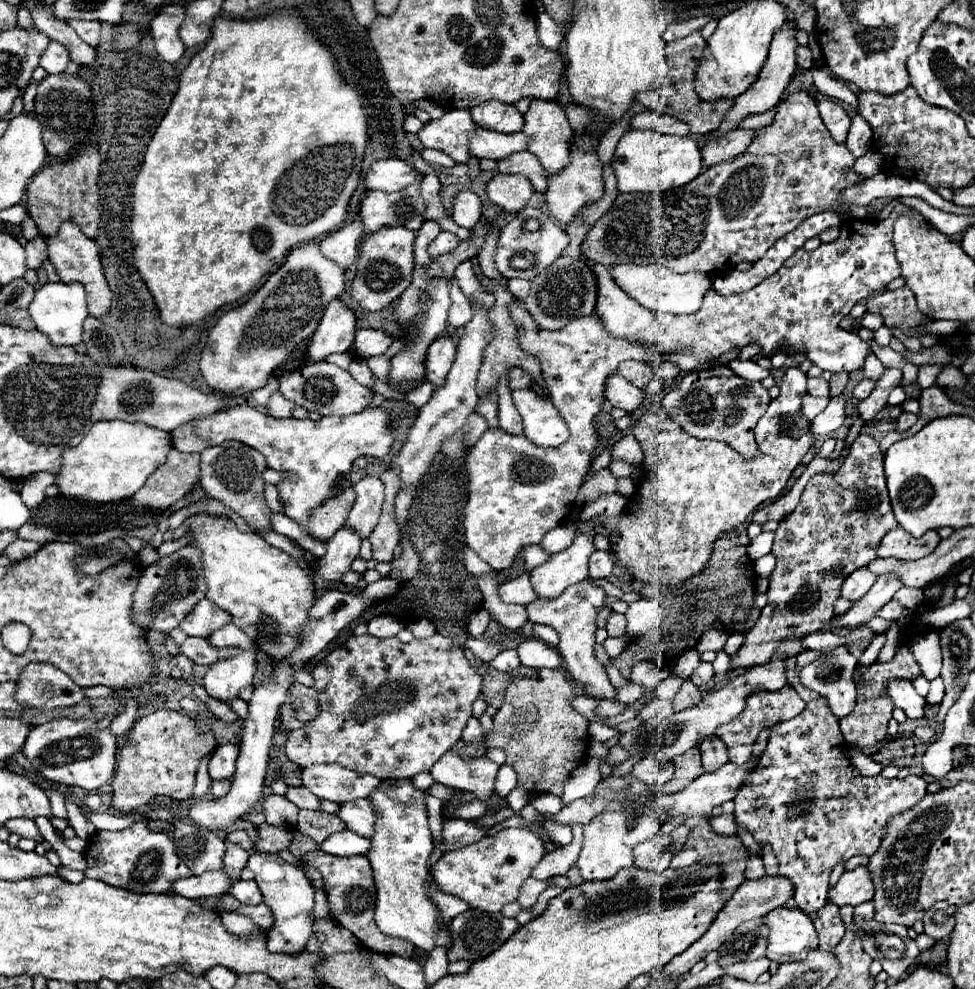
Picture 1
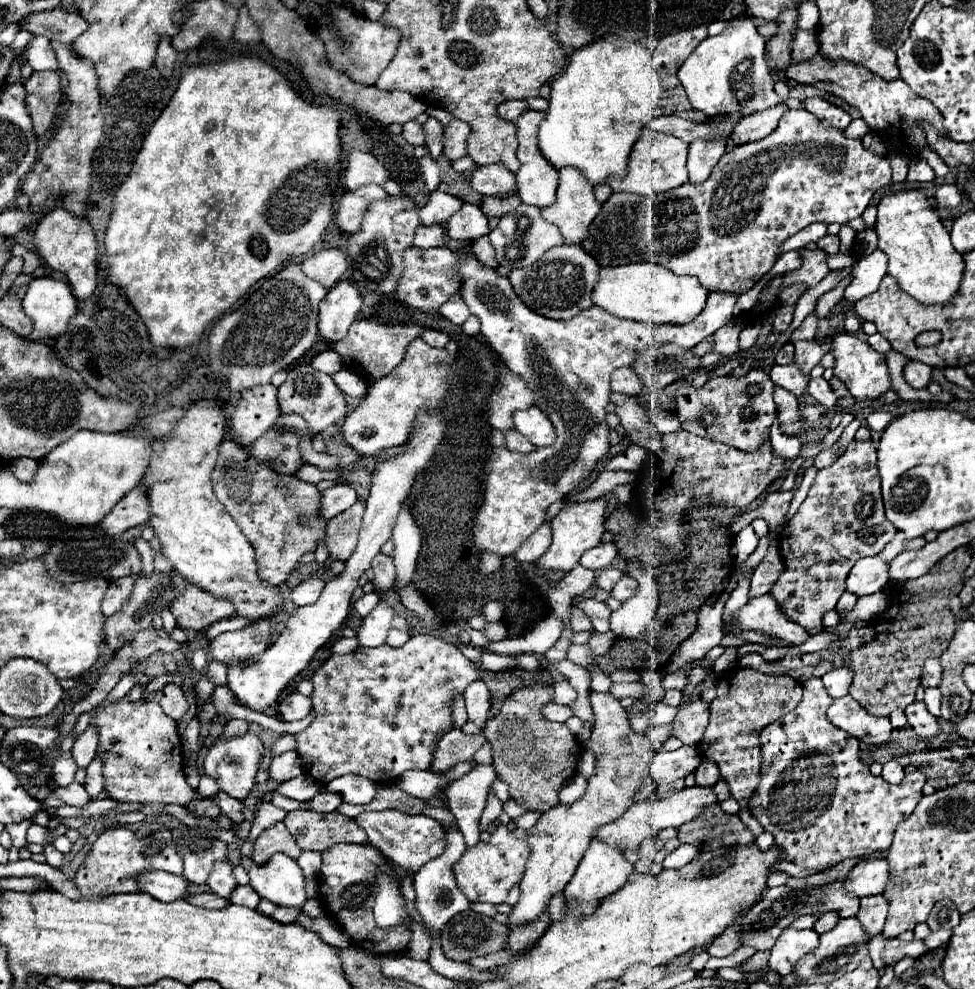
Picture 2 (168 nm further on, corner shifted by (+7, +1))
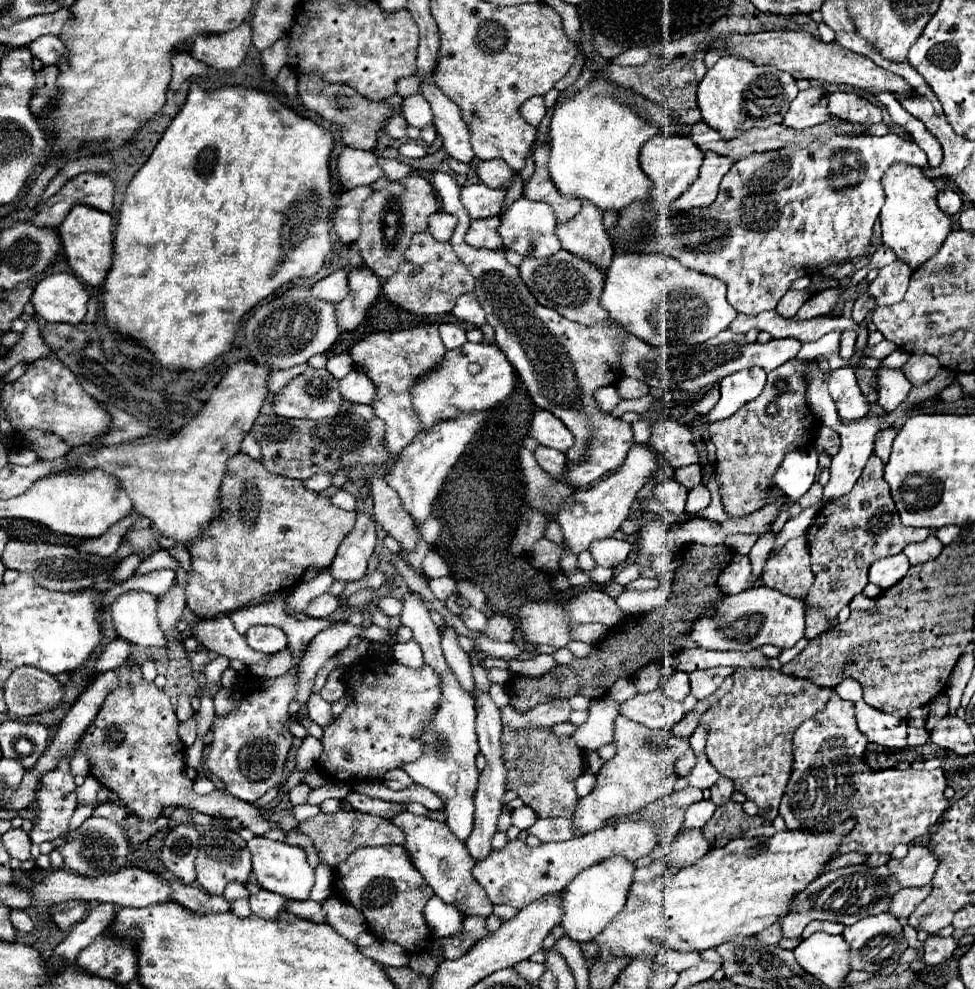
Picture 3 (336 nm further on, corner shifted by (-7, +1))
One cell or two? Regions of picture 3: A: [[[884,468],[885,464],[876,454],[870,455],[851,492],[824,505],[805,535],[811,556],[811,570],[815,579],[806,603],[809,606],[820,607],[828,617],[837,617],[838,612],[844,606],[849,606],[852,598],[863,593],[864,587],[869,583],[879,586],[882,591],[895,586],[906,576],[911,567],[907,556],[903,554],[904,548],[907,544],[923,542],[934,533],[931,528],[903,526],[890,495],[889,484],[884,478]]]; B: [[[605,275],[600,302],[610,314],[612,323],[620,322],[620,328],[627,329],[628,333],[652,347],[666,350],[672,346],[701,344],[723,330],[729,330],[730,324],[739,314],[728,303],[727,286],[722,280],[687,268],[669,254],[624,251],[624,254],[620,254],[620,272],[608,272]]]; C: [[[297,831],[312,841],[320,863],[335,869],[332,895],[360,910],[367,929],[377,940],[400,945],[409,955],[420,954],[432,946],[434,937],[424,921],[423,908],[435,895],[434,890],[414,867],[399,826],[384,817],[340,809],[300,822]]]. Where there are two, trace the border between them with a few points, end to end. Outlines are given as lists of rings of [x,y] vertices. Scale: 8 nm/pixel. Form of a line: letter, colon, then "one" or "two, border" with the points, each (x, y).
A: two, border (902, 553), (895, 553), (876, 560), (868, 568), (869, 582)
B: one
C: two, border (402, 845), (385, 844), (358, 847), (334, 868)

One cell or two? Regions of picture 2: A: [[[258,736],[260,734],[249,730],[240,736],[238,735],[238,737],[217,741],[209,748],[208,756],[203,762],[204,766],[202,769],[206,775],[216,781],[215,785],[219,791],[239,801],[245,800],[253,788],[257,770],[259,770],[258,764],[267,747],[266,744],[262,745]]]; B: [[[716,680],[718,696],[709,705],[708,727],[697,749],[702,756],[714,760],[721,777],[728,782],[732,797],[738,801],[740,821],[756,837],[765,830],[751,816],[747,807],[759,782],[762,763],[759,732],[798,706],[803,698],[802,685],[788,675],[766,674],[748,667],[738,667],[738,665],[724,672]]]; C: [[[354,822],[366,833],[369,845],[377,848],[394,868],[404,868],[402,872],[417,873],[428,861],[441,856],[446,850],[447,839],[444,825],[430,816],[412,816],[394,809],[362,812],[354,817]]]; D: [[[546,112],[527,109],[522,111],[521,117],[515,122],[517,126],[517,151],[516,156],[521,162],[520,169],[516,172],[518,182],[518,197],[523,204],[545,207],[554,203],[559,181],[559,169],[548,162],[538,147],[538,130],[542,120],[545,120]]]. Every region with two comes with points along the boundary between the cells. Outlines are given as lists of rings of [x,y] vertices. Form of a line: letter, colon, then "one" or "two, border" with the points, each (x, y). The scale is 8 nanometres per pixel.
A: one
B: one
C: one
D: one

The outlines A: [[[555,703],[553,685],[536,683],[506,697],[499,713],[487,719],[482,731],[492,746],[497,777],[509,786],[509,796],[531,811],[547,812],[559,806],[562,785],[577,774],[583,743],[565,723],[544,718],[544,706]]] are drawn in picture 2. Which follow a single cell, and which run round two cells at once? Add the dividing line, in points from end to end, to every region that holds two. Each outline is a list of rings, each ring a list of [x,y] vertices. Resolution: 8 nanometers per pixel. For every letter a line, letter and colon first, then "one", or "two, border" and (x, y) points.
A: one

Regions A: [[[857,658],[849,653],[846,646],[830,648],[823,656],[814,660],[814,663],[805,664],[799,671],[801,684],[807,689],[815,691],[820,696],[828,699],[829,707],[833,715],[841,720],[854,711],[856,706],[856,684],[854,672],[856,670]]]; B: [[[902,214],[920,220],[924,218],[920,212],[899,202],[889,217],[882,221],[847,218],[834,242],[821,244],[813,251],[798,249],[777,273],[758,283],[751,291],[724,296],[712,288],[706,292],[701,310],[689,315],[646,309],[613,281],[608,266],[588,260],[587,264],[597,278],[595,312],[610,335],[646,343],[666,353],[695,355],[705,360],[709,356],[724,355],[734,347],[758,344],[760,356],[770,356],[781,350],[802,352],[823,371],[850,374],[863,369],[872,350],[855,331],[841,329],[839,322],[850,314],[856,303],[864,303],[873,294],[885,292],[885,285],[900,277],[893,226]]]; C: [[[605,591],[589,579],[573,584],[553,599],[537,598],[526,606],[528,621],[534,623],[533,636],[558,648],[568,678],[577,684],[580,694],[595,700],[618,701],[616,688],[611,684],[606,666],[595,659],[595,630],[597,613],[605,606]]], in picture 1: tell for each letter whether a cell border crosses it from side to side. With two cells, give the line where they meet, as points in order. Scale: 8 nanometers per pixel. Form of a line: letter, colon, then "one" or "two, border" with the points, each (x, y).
A: one
B: one
C: two, border (534, 624), (548, 624), (559, 637), (558, 647)

